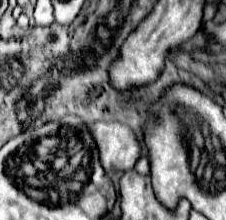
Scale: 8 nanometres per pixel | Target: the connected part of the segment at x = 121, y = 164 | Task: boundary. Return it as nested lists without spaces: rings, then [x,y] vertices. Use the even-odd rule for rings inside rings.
[[[95,122],[91,126],[91,134],[99,146],[105,172],[127,172],[135,168],[135,162],[141,158],[143,148],[129,126],[123,126],[119,122]]]

